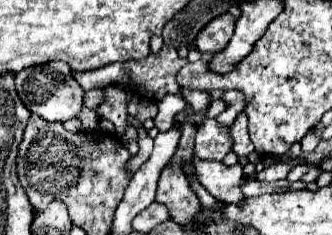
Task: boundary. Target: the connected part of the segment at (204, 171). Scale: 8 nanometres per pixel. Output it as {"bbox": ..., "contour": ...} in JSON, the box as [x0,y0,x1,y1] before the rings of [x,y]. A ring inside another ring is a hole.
{"bbox":[194,158,246,204],"contour":[[[194,158],[194,166],[198,182],[222,204],[242,204],[246,200],[246,196],[242,194],[244,174],[240,164],[226,168],[222,162]]]}

